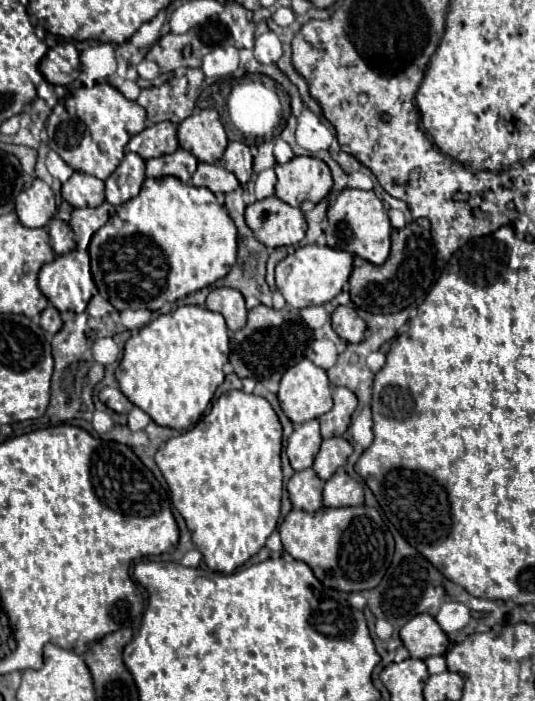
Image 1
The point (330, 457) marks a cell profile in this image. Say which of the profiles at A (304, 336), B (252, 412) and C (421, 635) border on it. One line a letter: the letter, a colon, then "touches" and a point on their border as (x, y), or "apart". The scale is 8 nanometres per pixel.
A: apart
B: apart
C: apart

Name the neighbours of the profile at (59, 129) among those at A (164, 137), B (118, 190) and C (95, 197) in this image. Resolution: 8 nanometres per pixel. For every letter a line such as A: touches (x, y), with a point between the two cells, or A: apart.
A: touches (134, 134)
B: touches (116, 167)
C: touches (90, 174)

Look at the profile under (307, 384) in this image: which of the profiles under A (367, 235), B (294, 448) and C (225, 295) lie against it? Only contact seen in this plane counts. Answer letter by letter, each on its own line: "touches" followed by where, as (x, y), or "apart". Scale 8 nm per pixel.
A: apart
B: touches (306, 420)
C: apart

